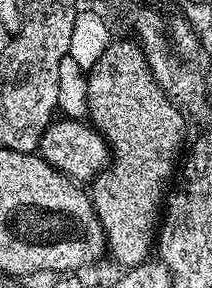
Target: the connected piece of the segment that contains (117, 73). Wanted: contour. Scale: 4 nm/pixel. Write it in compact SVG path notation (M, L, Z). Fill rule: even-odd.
M113 41L106 53L98 57L92 70L87 72L87 77L88 119L110 148L108 166L91 180L90 198L104 230L107 254L112 254L113 261L124 267L120 269L131 269L145 262L153 254L154 240L158 235L157 227L162 219L162 208L165 206L178 160L182 155L180 146L184 143L184 121L180 117L181 110L156 84L156 78L148 67L146 57L135 42Z

